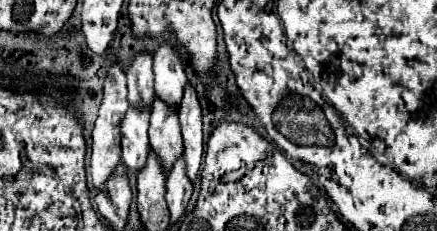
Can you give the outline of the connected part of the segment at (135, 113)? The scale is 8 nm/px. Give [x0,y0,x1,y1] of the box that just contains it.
[121,108,151,176]

